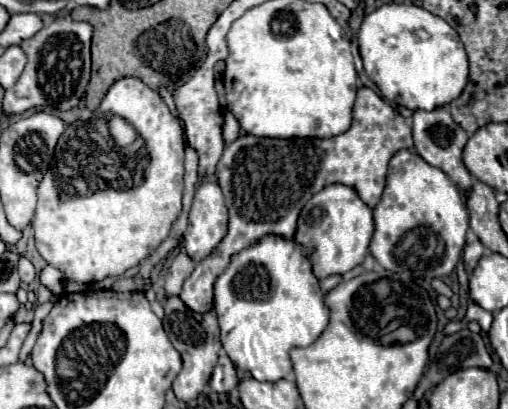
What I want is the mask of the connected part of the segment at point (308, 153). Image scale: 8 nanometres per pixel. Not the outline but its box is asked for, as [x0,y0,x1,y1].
[180,87,402,313]

